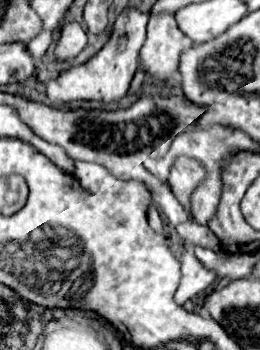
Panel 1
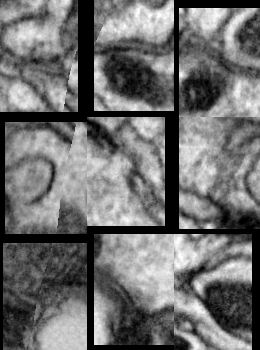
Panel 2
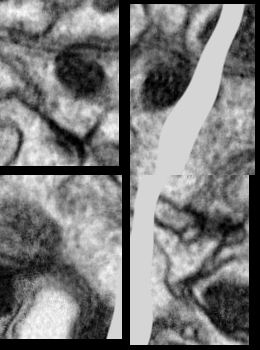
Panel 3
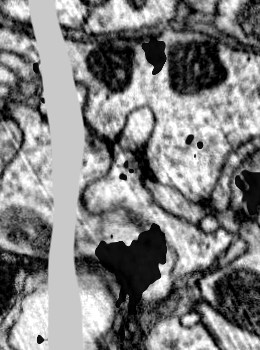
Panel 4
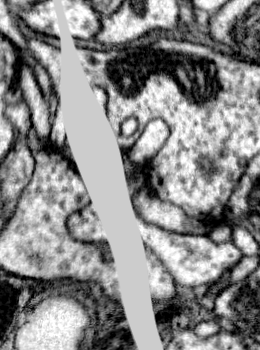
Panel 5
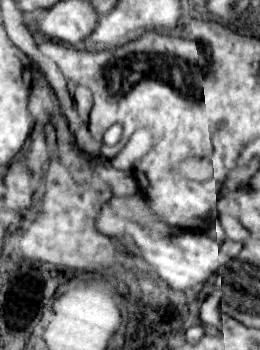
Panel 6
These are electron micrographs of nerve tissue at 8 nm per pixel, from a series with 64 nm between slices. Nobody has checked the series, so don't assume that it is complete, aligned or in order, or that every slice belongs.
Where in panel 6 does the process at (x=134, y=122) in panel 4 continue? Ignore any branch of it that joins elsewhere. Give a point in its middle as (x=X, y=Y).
(x=143, y=140)

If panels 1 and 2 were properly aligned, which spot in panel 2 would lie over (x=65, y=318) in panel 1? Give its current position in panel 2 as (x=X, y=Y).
(x=64, y=303)

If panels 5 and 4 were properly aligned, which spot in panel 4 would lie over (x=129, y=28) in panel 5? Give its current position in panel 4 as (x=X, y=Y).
(x=123, y=12)

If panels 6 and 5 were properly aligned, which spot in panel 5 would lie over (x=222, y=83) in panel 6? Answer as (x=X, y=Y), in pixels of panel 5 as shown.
(x=224, y=103)

